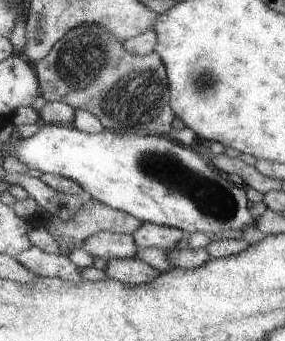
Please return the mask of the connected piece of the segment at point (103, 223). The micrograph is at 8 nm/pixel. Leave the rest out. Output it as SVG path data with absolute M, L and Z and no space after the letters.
M91 199L67 221L52 216L47 221L49 233L60 245L60 253L69 256L81 243L99 232L133 235L145 222L138 217Z

